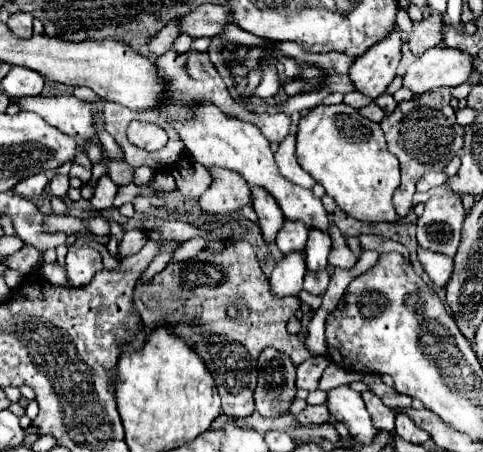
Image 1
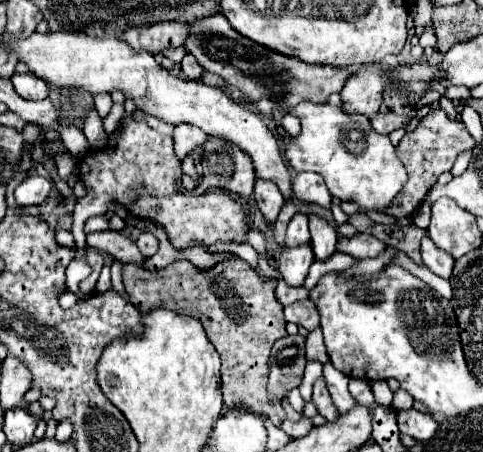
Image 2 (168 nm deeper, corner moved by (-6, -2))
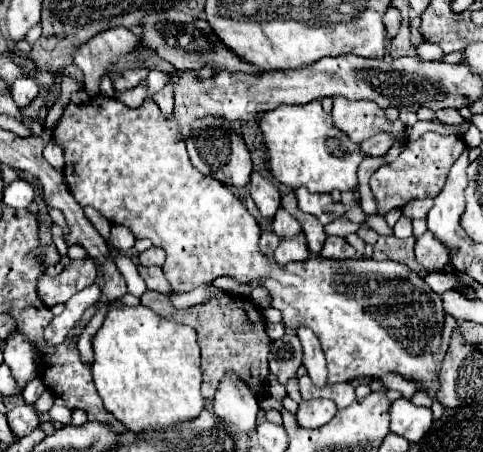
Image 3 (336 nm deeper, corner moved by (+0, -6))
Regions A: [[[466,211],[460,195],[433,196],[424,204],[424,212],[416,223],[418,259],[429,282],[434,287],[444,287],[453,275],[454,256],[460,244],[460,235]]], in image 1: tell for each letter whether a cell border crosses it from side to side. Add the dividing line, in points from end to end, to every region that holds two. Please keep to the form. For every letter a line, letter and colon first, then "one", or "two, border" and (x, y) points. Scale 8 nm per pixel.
A: two, border (418, 247), (420, 246), (453, 257)

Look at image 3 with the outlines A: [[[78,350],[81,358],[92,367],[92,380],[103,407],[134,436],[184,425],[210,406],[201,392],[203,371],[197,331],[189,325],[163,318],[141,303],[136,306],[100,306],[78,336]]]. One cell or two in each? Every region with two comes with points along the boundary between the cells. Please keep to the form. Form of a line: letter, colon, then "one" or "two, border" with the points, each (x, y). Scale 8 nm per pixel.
A: two, border (110, 306), (91, 341), (93, 353), (91, 365)

